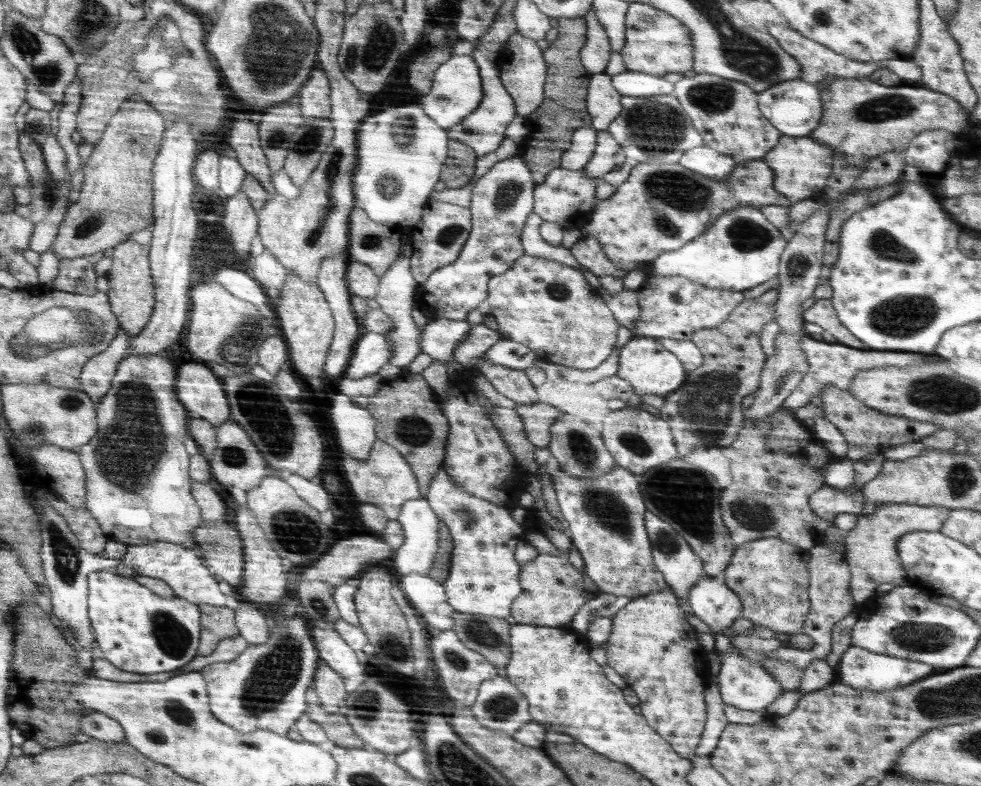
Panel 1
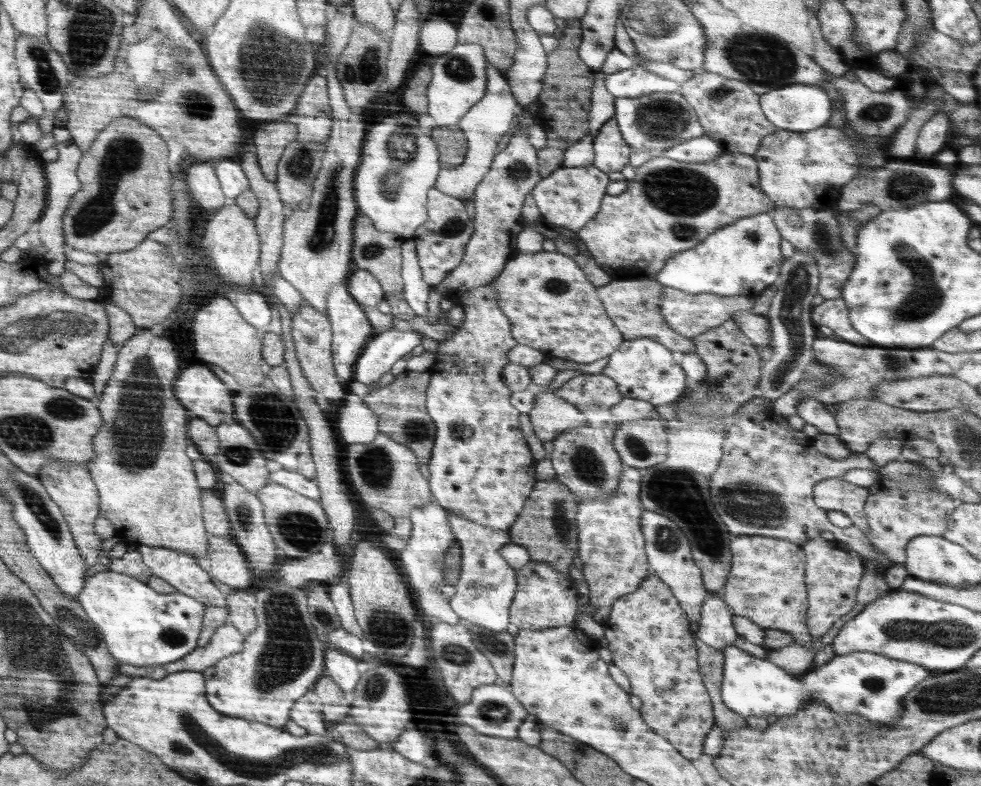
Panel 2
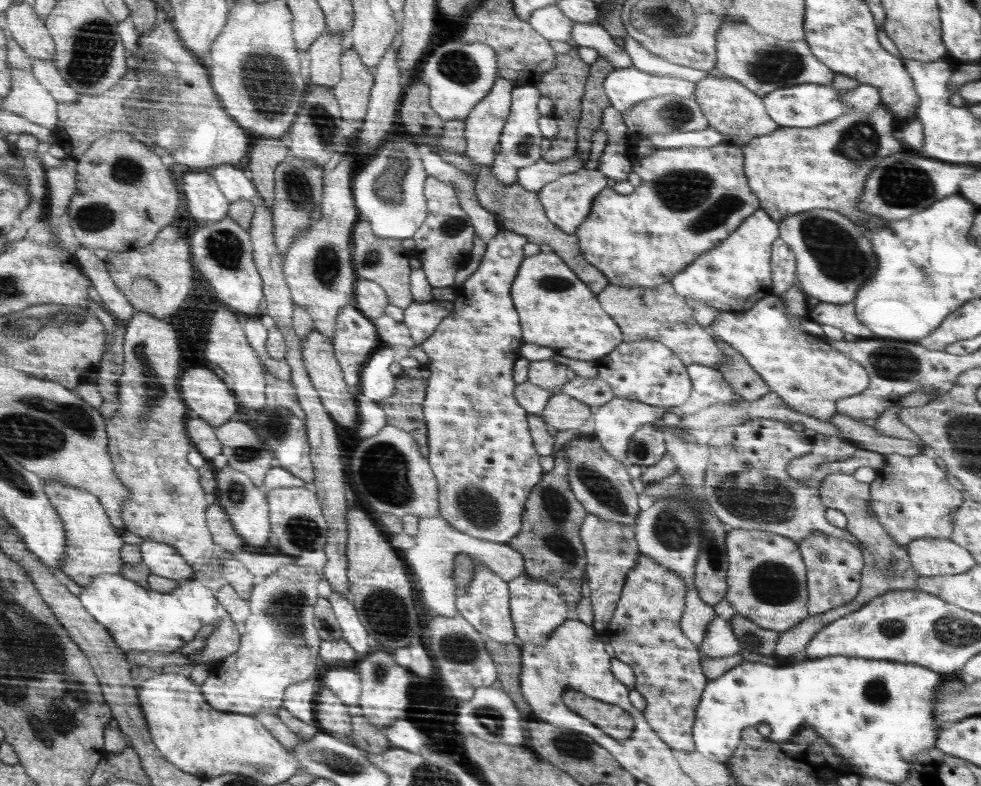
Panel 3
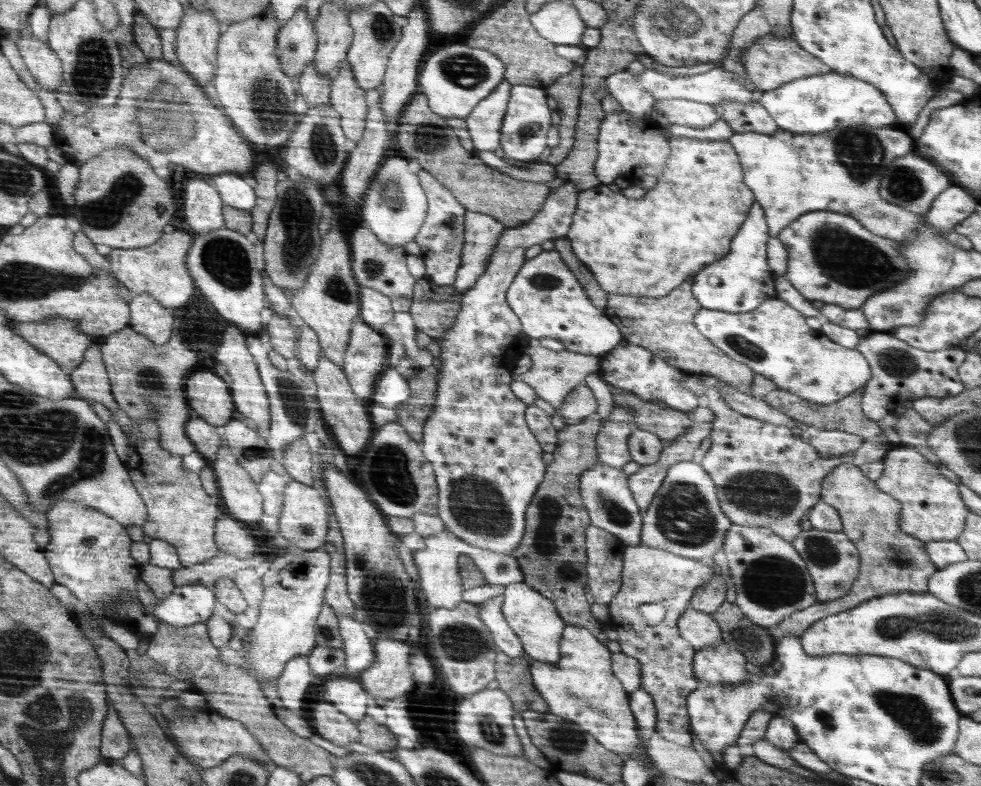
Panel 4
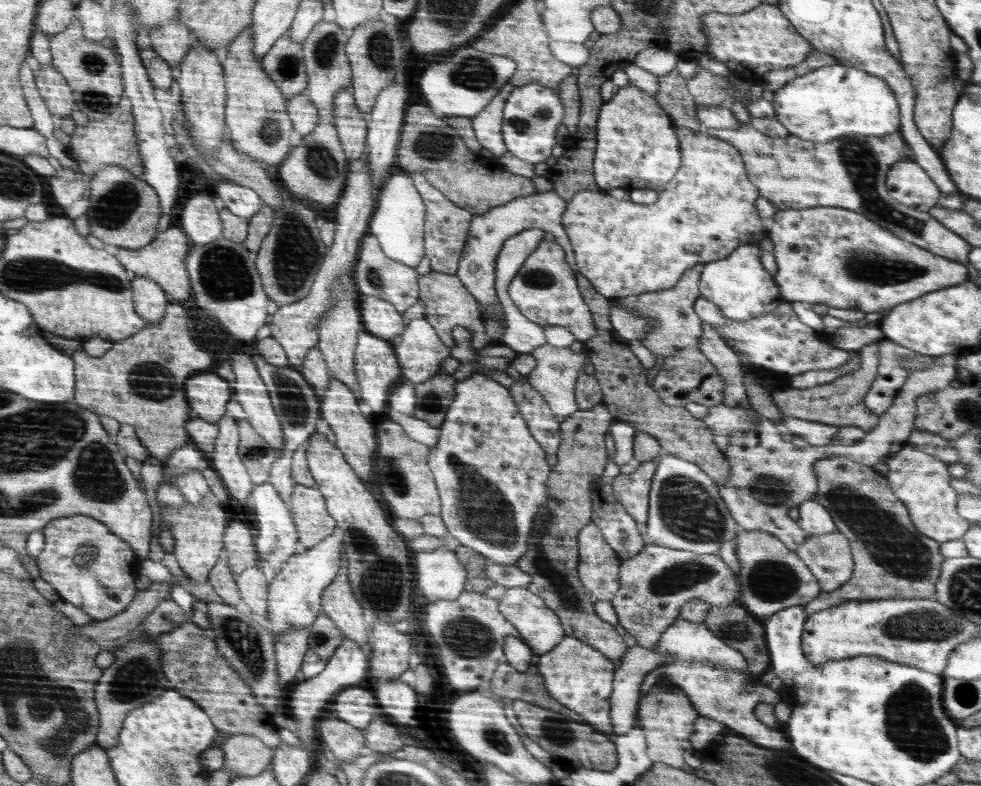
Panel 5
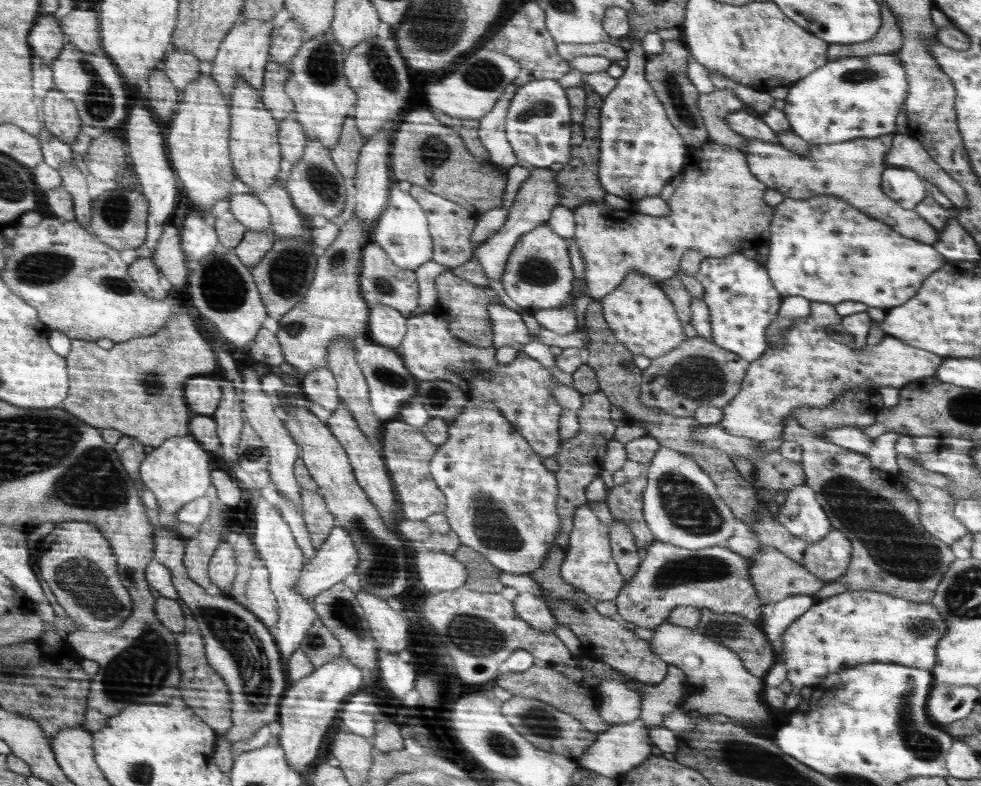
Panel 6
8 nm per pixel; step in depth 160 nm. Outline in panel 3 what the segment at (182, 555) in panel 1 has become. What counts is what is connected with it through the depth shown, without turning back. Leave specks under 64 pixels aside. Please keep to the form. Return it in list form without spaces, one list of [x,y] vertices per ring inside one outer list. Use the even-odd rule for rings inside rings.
[[[144,541],[139,545],[142,562],[152,574],[177,580],[180,584],[194,579],[194,570],[179,551],[162,542]]]

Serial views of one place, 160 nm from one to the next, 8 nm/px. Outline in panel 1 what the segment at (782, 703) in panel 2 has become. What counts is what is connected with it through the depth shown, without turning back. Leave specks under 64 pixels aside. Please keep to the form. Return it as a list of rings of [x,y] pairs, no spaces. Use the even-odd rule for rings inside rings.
[[[713,635],[715,636],[714,650],[717,650],[723,656],[723,663],[715,682],[724,704],[735,706],[740,710],[762,710],[770,706],[778,696],[783,694],[782,685],[779,685],[760,663],[747,661],[726,635]],[[850,645],[842,655],[836,669],[834,682],[853,686],[856,690],[892,690],[898,687],[910,686],[920,678],[927,678],[934,672],[934,666],[926,666],[922,662],[912,662],[905,658],[890,657],[875,653],[858,646]]]

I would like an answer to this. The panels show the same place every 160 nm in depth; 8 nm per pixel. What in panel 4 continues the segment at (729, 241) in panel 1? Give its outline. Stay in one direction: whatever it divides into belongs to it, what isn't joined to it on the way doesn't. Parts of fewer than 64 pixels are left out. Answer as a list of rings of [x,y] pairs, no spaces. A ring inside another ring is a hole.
[[[754,202],[746,220],[732,239],[731,249],[726,256],[702,267],[693,278],[691,291],[702,307],[731,313],[750,312],[761,302],[776,297],[775,273],[767,263],[768,234],[765,212]]]

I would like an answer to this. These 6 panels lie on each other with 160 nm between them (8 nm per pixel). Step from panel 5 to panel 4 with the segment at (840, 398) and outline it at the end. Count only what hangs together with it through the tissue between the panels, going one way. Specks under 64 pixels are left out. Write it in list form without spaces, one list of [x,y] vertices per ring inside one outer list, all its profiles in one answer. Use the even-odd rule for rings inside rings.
[[[865,384],[859,389],[854,390],[850,396],[840,399],[838,402],[834,402],[834,404],[826,404],[826,406],[810,404],[810,402],[806,402],[806,400],[800,398],[800,396],[788,394],[787,390],[782,389],[773,390],[768,395],[765,395],[763,399],[770,408],[774,408],[774,410],[778,410],[779,412],[782,412],[782,414],[786,414],[786,416],[790,416],[792,420],[796,420],[798,423],[802,422],[802,424],[806,424],[811,428],[814,427],[820,431],[840,430],[842,432],[856,434],[856,436],[860,436],[862,440],[870,440],[870,438],[884,438],[884,434],[877,422],[870,420],[870,418],[866,418],[860,408],[860,397],[862,397],[864,389]]]

